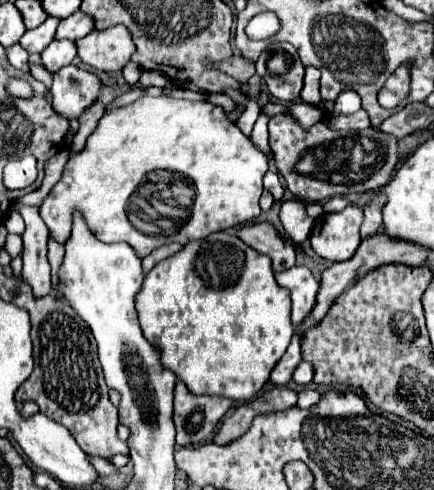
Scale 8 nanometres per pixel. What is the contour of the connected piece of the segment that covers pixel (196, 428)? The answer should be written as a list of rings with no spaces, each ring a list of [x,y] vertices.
[[[183,381],[175,385],[175,427],[177,427],[177,445],[197,447],[207,439],[219,419],[231,407],[231,399],[217,395],[193,395]]]

